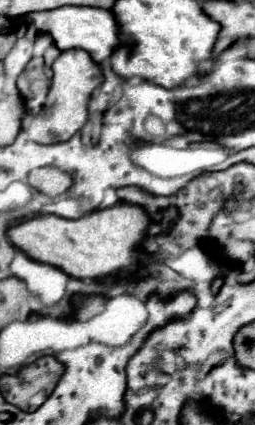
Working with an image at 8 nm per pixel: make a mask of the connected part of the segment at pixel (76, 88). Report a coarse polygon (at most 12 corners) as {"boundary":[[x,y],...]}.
{"boundary":[[83,50],[61,52],[29,138],[65,142],[87,122],[103,72]]}

